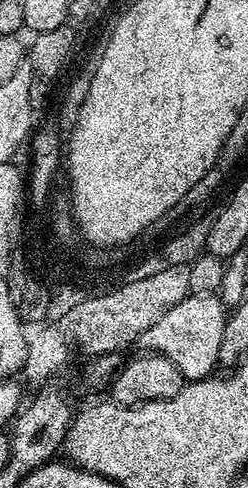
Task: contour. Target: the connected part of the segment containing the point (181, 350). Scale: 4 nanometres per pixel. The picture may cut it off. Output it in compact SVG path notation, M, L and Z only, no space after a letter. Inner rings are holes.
M189 293L183 301L175 304L175 308L171 308L171 312L165 313L160 320L155 320L155 324L151 324L151 328L141 334L139 342L140 345L145 345L142 347L146 351L167 356L167 360L171 360L171 364L175 364L175 368L179 368L179 372L183 372L189 382L198 382L200 378L210 377L216 371L213 369L218 369L219 344L223 341L226 317L227 307L217 294Z

